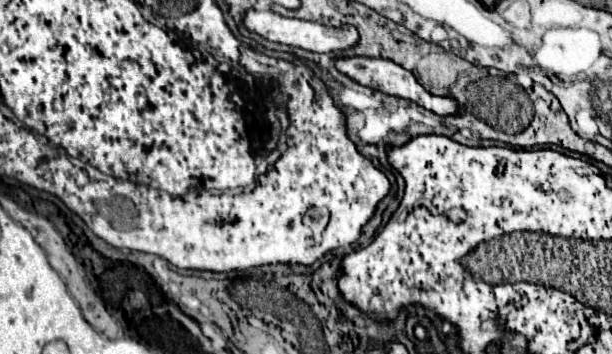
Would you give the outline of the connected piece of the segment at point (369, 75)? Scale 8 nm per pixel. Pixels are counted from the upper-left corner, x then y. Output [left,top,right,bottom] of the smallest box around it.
[333,57,457,115]

